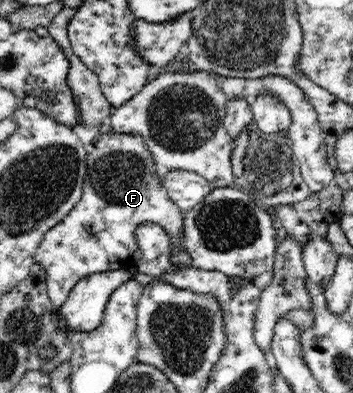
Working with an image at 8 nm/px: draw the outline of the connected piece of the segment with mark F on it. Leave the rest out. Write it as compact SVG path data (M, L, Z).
M102 132L94 141L94 149L87 153L87 178L83 186L82 196L76 206L54 228L51 228L38 246L35 263L42 266L45 272L47 296L52 306L61 308L66 302L70 291L76 284L90 274L122 270L130 271L141 262L143 251L136 241L136 229L142 223L156 223L162 226L169 236L170 256L172 265L189 266L191 257L189 252L183 251L182 226L184 213L168 196L167 190L154 173L155 165L151 152L146 148L140 135L130 135L114 132Z

